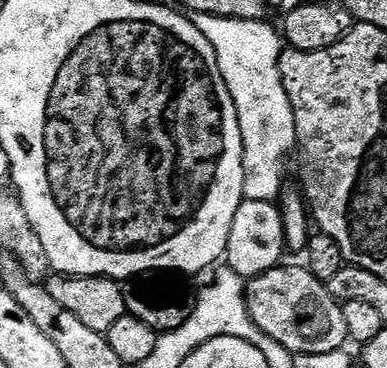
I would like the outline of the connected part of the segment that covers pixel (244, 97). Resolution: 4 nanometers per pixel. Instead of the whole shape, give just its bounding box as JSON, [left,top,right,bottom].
[194,16,296,202]

